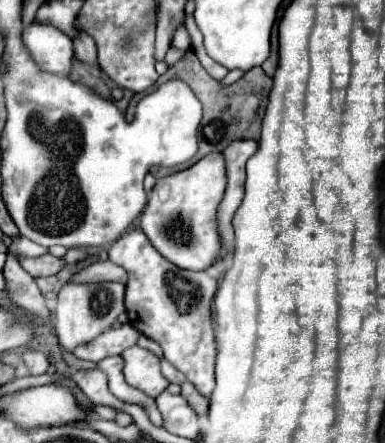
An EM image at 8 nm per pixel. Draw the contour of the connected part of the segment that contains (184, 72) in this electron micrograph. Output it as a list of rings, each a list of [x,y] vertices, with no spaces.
[[[193,50],[185,52],[185,58],[181,58],[175,66],[171,66],[165,74],[165,80],[177,78],[181,76],[181,80],[197,94],[199,102],[203,104],[203,120],[201,120],[201,138],[199,138],[199,152],[191,162],[201,160],[203,156],[207,156],[209,152],[223,152],[225,146],[229,146],[229,142],[233,140],[241,140],[241,138],[253,138],[259,140],[259,132],[261,132],[261,118],[265,112],[265,104],[267,104],[267,94],[271,90],[269,78],[265,78],[265,72],[261,68],[251,68],[243,74],[241,80],[237,80],[235,84],[223,88],[219,86],[217,80],[213,80],[205,68],[201,66],[199,58],[195,56]]]

